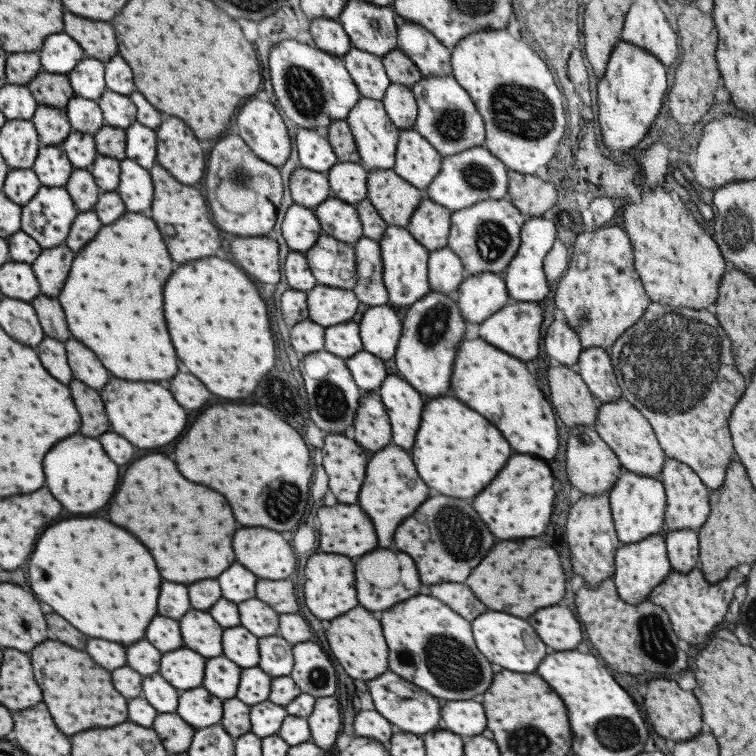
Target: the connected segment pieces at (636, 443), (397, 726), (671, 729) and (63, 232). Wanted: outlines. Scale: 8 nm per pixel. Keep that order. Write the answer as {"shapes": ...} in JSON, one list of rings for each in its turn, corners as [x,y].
{"shapes":[[[[619,396],[617,399],[599,404],[592,427],[599,438],[615,453],[623,469],[639,475],[658,478],[666,456],[647,419],[643,418],[643,415],[634,406],[631,406],[630,402]]],[[[385,672],[381,674],[381,678],[375,678],[375,682],[369,682],[369,694],[373,698],[373,708],[381,714],[385,720],[389,720],[394,730],[403,731],[416,735],[424,735],[426,732],[432,731],[440,727],[440,703],[441,700],[431,696],[425,690],[419,690],[417,686],[413,686],[407,680],[401,680],[399,676],[395,676],[393,672]]],[[[655,678],[649,680],[643,688],[643,704],[646,720],[653,727],[653,730],[663,738],[670,738],[675,741],[685,741],[695,737],[701,730],[701,714],[699,704],[693,698],[691,692],[682,690],[672,678]]],[[[40,186],[39,190],[27,204],[21,207],[21,231],[30,236],[39,244],[41,249],[51,248],[64,244],[71,223],[78,213],[64,187]]]]}

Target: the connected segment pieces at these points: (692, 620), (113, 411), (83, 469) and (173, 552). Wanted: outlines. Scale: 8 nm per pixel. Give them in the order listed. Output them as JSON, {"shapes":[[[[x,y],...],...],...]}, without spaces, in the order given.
{"shapes":[[[[699,566],[691,568],[687,573],[673,571],[665,579],[651,589],[648,597],[653,604],[660,606],[666,613],[677,638],[685,641],[688,645],[699,644],[715,630],[715,626],[723,620],[723,616],[729,606],[736,586],[745,582],[746,578],[737,571],[729,569],[727,576],[716,583],[708,583]]],[[[109,378],[107,386],[99,392],[99,396],[103,400],[105,416],[109,418],[111,428],[119,436],[129,440],[133,446],[137,446],[137,448],[163,446],[163,444],[171,442],[175,436],[179,436],[181,430],[185,428],[185,412],[183,412],[183,408],[171,398],[171,394],[165,388],[161,388],[161,386],[153,384],[153,382],[127,382],[127,380],[119,380],[119,378]]],[[[73,434],[57,442],[43,456],[43,474],[45,486],[51,492],[51,496],[63,506],[63,510],[75,514],[95,512],[101,506],[105,506],[107,500],[113,496],[117,484],[117,466],[105,456],[99,442],[79,434]]],[[[163,454],[143,456],[123,472],[107,516],[143,542],[167,582],[189,584],[215,578],[235,562],[231,552],[235,520],[225,498],[207,486],[187,482]]]]}

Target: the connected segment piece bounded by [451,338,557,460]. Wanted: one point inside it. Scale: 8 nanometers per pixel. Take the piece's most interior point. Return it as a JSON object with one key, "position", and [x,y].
{"position":[497,386]}

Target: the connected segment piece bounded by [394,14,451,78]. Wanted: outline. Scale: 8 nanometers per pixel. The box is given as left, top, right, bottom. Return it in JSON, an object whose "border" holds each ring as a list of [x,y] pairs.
{"border":[[[394,14],[399,49],[419,70],[423,78],[451,74],[450,49],[443,46],[423,26]]]}

